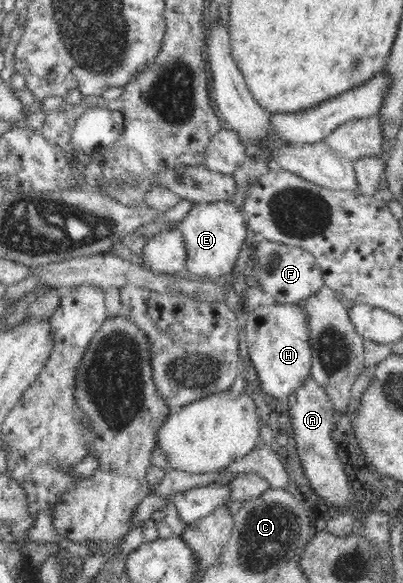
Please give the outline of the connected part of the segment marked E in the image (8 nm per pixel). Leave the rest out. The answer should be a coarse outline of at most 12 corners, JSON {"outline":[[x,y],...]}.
{"outline":[[232,200],[196,202],[178,225],[194,276],[233,273],[247,221]]}

